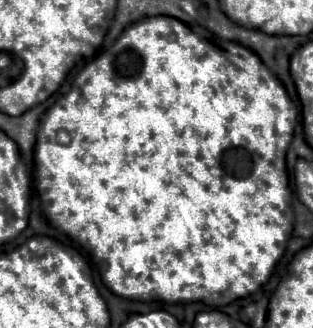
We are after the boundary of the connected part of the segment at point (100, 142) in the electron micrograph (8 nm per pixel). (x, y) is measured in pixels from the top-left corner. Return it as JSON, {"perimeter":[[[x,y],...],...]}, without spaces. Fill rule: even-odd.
{"perimeter":[[[152,16],[134,22],[122,32],[112,48],[96,56],[82,72],[78,72],[72,90],[64,94],[40,122],[38,142],[35,145],[35,177],[44,214],[54,228],[68,234],[86,254],[92,256],[94,264],[101,270],[104,284],[122,298],[204,302],[208,306],[222,308],[256,292],[271,277],[276,262],[286,250],[294,214],[290,208],[284,152],[292,140],[297,110],[280,80],[257,54],[242,48],[240,44],[234,44],[234,56],[231,54],[231,42],[225,41],[222,46],[218,46],[218,38],[208,40],[200,38],[184,22],[170,16]]]}

